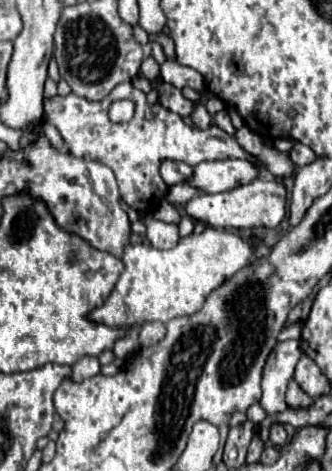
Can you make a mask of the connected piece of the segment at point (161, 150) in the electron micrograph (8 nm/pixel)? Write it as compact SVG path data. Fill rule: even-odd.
M120 83L114 87L114 91L104 97L102 101L88 101L84 97L78 97L74 93L66 97L52 97L44 99L44 121L54 125L64 143L68 145L68 151L74 157L84 159L96 159L104 165L108 165L118 181L122 201L136 209L136 211L152 211L156 205L166 197L166 183L160 177L160 165L166 159L186 159L186 161L214 161L214 159L248 159L258 161L252 155L248 155L234 137L230 137L226 131L222 131L216 125L210 125L210 129L202 131L198 127L190 127L184 123L180 115L174 115L172 111L166 111L160 103L150 105L146 101L146 93L132 87L132 83ZM118 99L132 99L136 103L136 115L132 121L114 125L108 119L108 107L112 101ZM152 119L152 141L148 141L146 125Z

